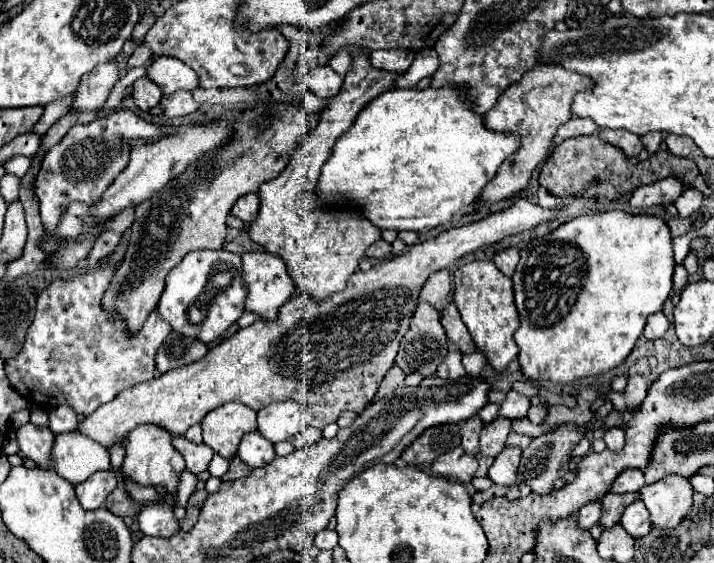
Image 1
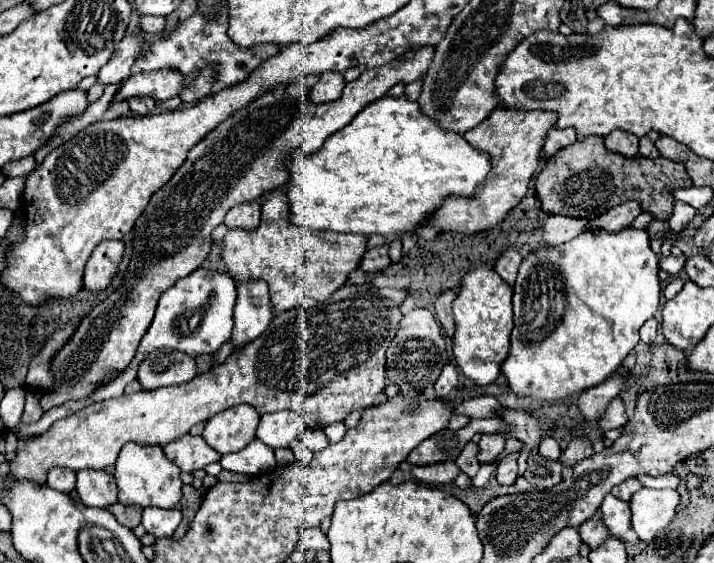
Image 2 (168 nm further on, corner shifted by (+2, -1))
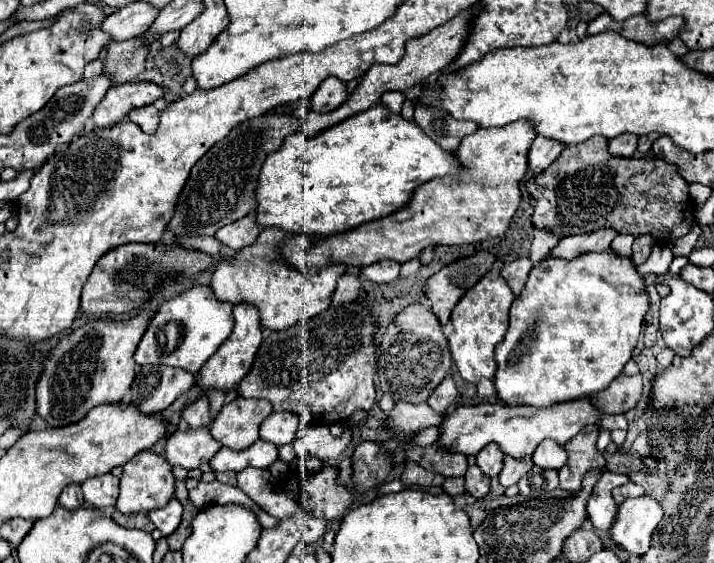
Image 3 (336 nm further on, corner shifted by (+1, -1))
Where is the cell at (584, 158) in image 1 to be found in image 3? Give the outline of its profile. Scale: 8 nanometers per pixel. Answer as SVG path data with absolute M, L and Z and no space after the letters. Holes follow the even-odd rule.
M599 135L587 139L587 143L567 145L547 171L527 181L527 191L535 201L533 225L561 237L591 233L597 229L615 229L617 233L629 233L633 237L651 235L657 245L669 245L671 239L687 235L697 223L695 211L691 211L695 209L695 203L689 197L689 183L681 179L675 165L669 165L659 157L613 157L607 149L607 139Z

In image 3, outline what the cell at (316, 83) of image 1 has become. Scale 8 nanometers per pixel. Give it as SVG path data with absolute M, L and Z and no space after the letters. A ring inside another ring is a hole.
M329 77L323 81L323 85L319 85L319 89L313 93L311 97L311 105L313 111L317 113L327 113L337 109L339 105L343 105L347 101L347 91L345 91L345 83L341 83L335 77Z

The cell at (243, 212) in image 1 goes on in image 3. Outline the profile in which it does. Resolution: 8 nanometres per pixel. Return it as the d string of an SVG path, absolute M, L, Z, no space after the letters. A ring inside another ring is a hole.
M249 213L247 217L221 227L215 233L215 239L225 247L229 247L231 251L239 251L247 245L253 245L259 233L261 233L261 227L255 223L255 213Z

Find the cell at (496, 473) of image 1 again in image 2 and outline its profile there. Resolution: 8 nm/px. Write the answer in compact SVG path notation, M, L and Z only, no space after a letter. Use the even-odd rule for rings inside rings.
M508 453L498 461L498 469L496 469L498 475L496 477L498 477L500 485L514 485L516 469L518 469L516 459L518 459L518 453Z

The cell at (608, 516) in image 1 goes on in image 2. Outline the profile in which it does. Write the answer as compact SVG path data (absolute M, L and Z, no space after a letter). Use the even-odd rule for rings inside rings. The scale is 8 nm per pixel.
M596 515L592 519L588 519L586 523L580 525L580 537L584 543L588 543L588 547L598 547L610 533L606 531L606 525L602 523L602 517Z

